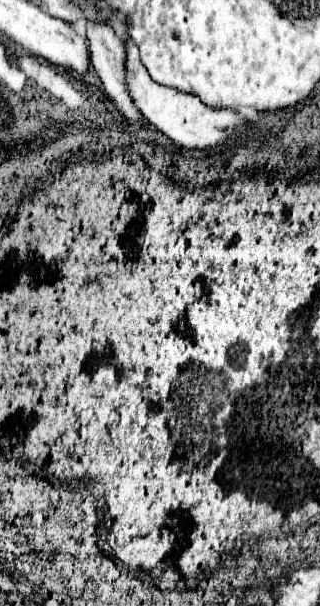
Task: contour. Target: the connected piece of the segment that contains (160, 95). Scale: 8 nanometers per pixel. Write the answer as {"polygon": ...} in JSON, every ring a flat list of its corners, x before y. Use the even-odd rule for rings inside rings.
{"polygon":[[133,40,125,42,125,72,127,72,125,82,127,82,129,96,133,104,137,106,137,110,143,114,143,118,181,146,187,146,187,148,215,146,231,138,235,132,243,134,245,128,249,128,249,122,243,116,227,108,209,108,197,96,153,82,149,72,143,68,139,60,139,48,135,46]]}

